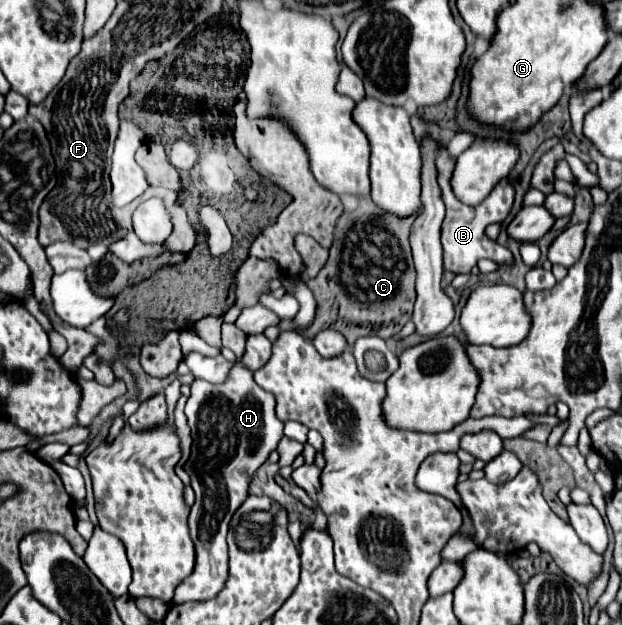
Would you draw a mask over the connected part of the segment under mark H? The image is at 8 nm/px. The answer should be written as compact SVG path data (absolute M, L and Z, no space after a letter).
M236 364L224 384L210 384L206 380L194 380L192 382L192 394L186 402L186 418L188 426L192 430L192 454L188 464L184 466L186 474L192 480L192 488L196 492L196 502L190 510L188 526L190 536L196 546L196 566L190 576L186 576L174 594L174 604L190 602L190 600L210 600L212 596L218 596L218 592L226 584L228 576L228 524L232 520L232 514L236 508L246 500L250 482L256 474L256 470L268 460L270 452L276 450L280 438L284 436L284 424L274 414L274 396L270 392L264 392L252 378L252 372L244 368L242 364Z

